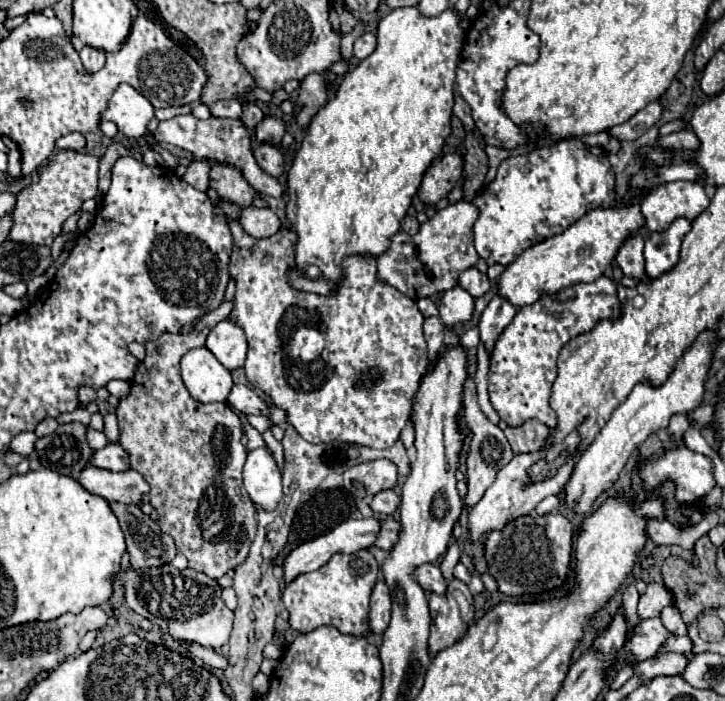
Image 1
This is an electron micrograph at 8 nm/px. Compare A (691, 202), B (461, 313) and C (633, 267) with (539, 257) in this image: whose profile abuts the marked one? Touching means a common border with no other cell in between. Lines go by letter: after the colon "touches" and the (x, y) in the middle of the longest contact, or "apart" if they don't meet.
A: touches (641, 212)
B: apart
C: touches (623, 242)

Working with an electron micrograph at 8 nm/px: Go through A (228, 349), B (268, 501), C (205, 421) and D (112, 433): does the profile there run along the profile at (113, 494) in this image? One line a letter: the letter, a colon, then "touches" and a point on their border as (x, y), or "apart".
A: apart
B: apart
C: touches (144, 480)
D: apart

